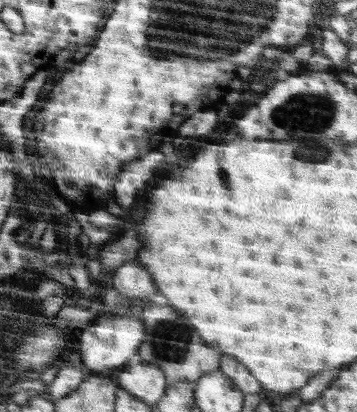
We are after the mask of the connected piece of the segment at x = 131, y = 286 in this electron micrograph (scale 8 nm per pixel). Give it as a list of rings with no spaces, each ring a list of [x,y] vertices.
[[[130,261],[115,269],[112,287],[116,293],[125,295],[132,301],[136,301],[136,299],[146,301],[156,293],[156,287],[154,287],[150,275],[136,261]]]

